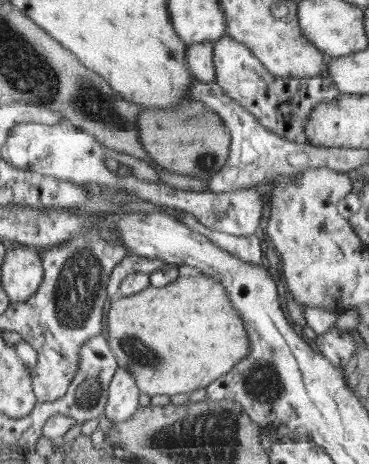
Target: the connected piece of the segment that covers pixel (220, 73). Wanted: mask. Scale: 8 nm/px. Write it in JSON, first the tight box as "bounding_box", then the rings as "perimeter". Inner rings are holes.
{"bounding_box":[214,35,341,143],"perimeter":[[[228,35],[214,43],[214,60],[216,82],[228,96],[250,111],[261,125],[297,143],[308,143],[306,123],[314,109],[320,103],[335,101],[341,93],[328,76],[287,78],[273,75],[246,45]]]}

